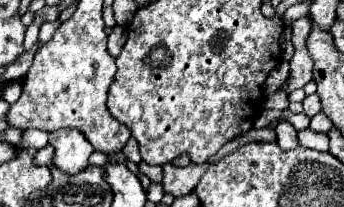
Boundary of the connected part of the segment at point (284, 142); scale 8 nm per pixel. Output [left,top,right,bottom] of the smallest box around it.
[274,121,298,149]

